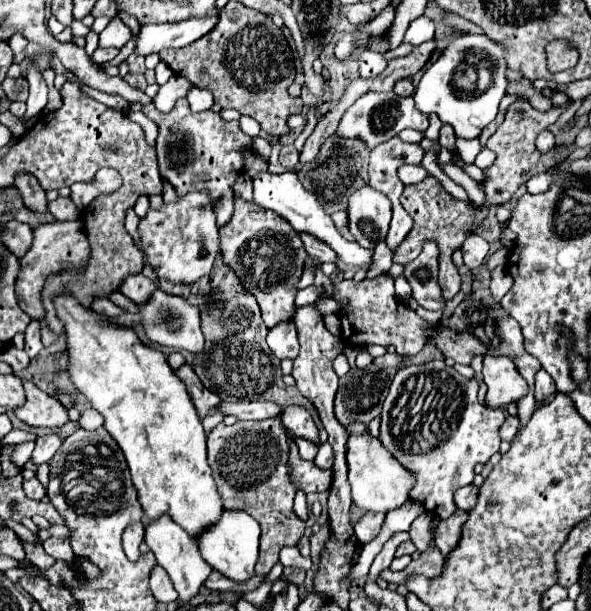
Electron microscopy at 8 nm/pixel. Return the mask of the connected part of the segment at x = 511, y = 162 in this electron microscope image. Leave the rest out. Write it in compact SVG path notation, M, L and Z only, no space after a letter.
M515 101L509 105L509 109L505 113L505 121L497 127L495 135L487 141L487 147L497 153L497 161L489 169L485 169L487 179L483 181L483 185L485 185L485 195L487 195L487 207L509 201L513 197L513 193L519 189L519 185L527 183L529 177L551 169L553 153L557 153L557 151L553 149L551 153L539 153L535 147L535 139L541 131L545 131L551 123L555 123L557 117L567 107L569 107L569 103L565 107L539 113L537 109L531 109L531 105L527 101Z

